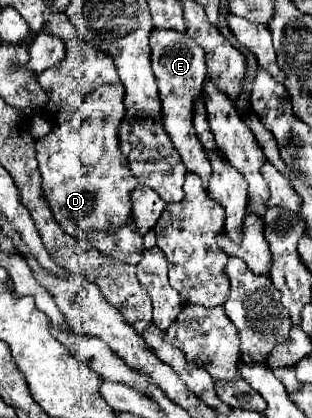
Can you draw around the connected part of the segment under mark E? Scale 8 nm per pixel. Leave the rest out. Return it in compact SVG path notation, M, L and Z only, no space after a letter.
M153 28L151 36L151 62L153 62L153 72L159 84L159 98L161 98L161 120L165 132L171 136L173 144L177 146L177 152L181 154L185 166L193 172L197 172L205 186L209 184L209 160L205 158L205 152L201 148L201 142L195 134L193 128L193 112L197 98L201 94L201 84L207 74L205 66L205 52L199 44L193 42L193 38L187 32L179 30L163 30L163 28Z

